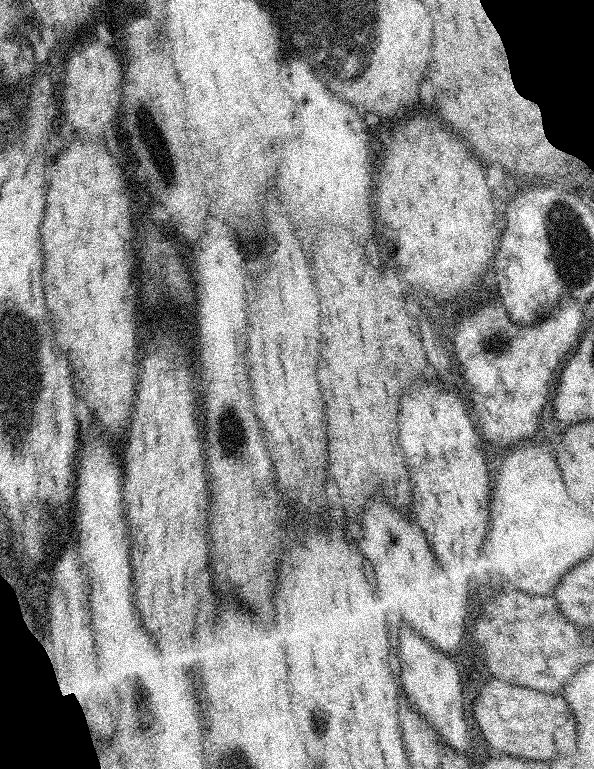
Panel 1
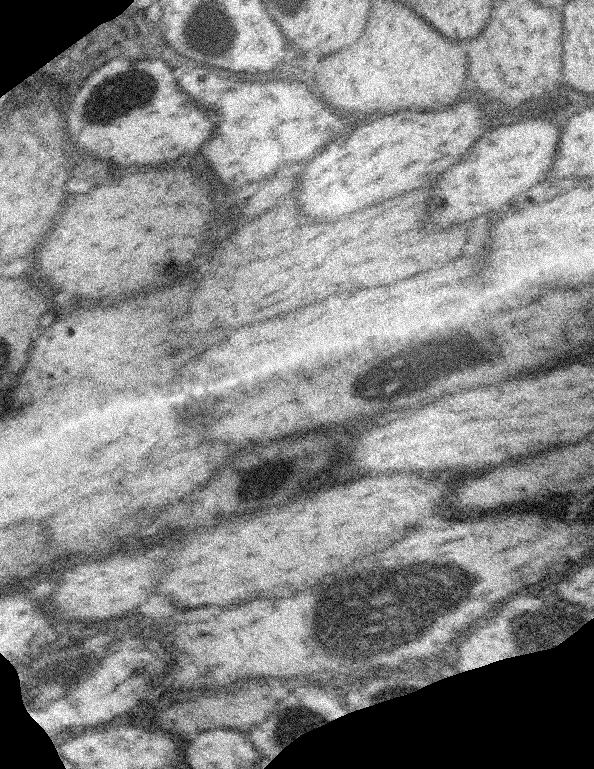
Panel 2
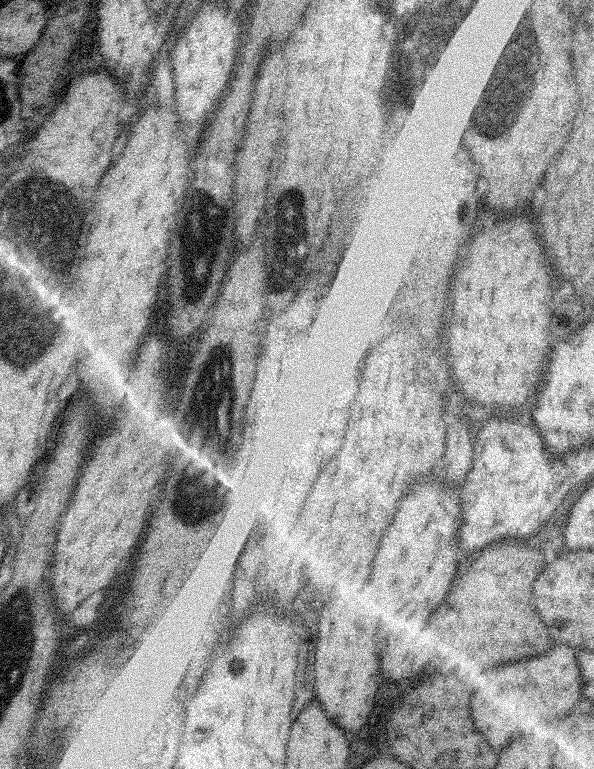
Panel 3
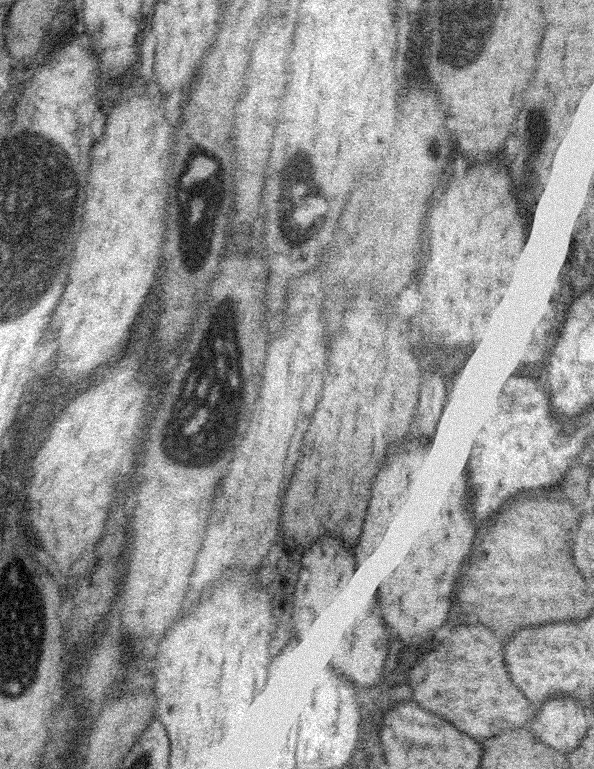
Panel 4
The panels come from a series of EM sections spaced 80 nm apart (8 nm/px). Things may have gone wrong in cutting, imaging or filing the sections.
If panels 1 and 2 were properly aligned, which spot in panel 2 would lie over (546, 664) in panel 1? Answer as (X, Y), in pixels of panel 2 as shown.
(536, 40)

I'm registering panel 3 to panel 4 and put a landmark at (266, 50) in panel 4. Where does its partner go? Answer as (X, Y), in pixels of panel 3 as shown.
(270, 97)

